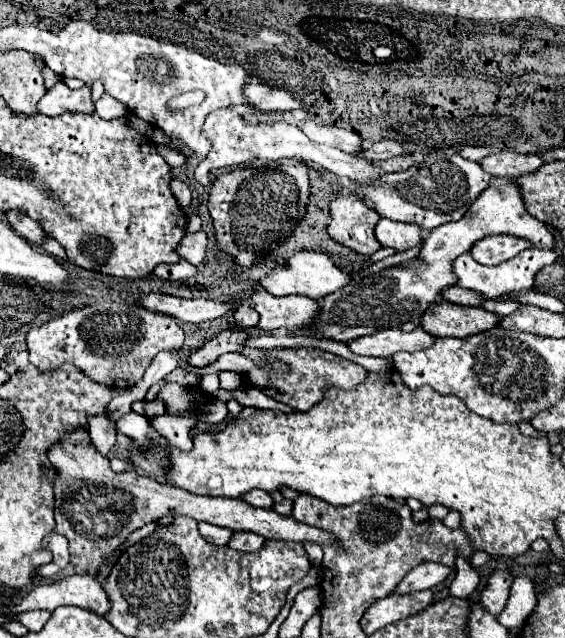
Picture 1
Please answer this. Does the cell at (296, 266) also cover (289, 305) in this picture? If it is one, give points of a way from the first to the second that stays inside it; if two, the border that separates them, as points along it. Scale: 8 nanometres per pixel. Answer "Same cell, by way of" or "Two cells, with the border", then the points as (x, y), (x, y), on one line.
Two cells, with the border (257, 285), (266, 290), (266, 292), (272, 294), (272, 296), (284, 297), (291, 295), (300, 295), (308, 298), (313, 298), (314, 300), (321, 302)

